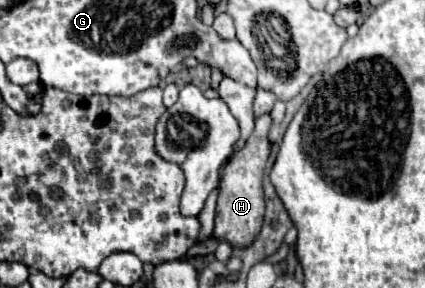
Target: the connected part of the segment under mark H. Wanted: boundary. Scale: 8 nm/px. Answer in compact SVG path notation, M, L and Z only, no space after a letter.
M268 113L256 117L254 131L248 137L246 145L232 155L232 159L228 161L228 165L220 175L220 193L218 193L216 219L214 219L216 239L224 239L238 247L248 247L248 243L252 243L252 239L256 239L256 235L260 233L262 219L264 219L262 173L270 155L270 139L268 139L270 125L272 125L272 117Z

